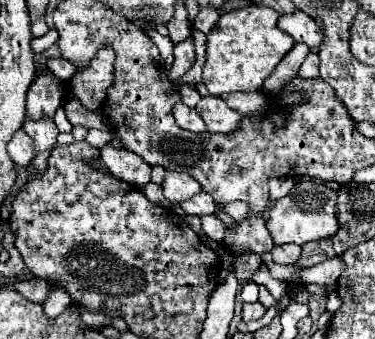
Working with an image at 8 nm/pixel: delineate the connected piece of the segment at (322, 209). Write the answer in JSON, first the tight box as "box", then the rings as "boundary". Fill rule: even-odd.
{"box":[266,180,340,246],"boundary":[[[298,180],[284,198],[274,202],[270,210],[270,220],[266,226],[276,246],[282,246],[288,242],[306,244],[312,240],[324,240],[328,236],[334,236],[340,228],[340,222],[336,220],[336,192],[326,184]]]}

